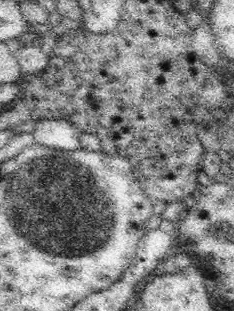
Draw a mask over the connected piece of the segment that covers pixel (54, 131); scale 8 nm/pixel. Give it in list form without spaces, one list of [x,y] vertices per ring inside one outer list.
[[[37,120],[32,131],[36,144],[64,151],[80,149],[80,135],[81,132],[66,120]]]

